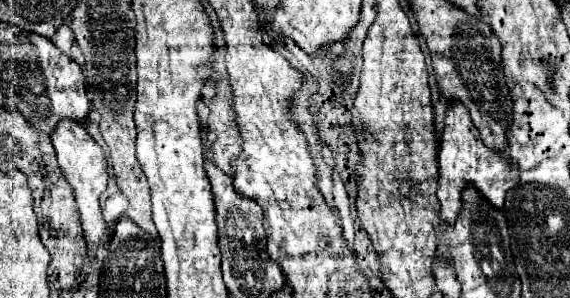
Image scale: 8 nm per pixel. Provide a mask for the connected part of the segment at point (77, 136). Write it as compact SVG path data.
M61 120L57 124L53 136L51 136L51 144L53 144L55 152L57 152L57 160L59 160L59 166L61 166L63 174L65 174L67 182L75 190L75 200L77 200L77 206L79 206L87 248L89 248L89 254L93 256L95 250L103 246L103 238L105 238L105 220L101 216L101 206L99 206L99 196L107 188L107 176L109 176L107 174L105 152L87 134L87 130L75 120Z

